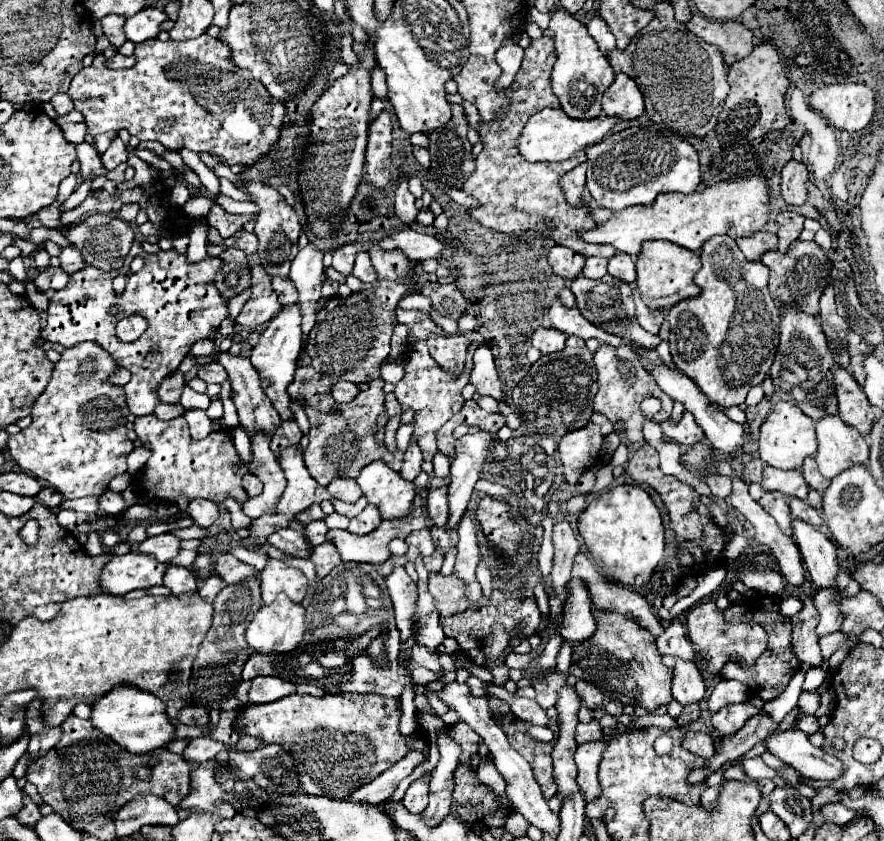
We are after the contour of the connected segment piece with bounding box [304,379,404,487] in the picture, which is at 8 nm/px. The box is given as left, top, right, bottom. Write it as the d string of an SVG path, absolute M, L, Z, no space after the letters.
M374 379L366 391L352 403L340 405L340 411L336 413L318 413L316 409L306 407L310 419L310 445L304 451L304 463L320 485L326 487L334 477L356 477L372 461L384 461L390 469L400 471L404 453L390 453L384 445L376 443L376 419L386 415L382 385L382 379Z

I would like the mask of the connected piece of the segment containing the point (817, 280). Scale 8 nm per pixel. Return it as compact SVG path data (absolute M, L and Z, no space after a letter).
M794 241L792 247L786 253L768 251L760 259L770 269L770 293L778 305L798 305L800 311L808 315L818 315L820 307L818 301L824 293L824 289L832 283L830 277L830 259L826 251L814 243L814 241Z

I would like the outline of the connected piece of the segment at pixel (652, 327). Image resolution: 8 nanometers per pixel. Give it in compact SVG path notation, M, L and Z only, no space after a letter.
M634 289L634 303L636 303L636 321L640 323L640 327L652 335L658 335L660 325L664 321L664 311L648 311L648 307L644 307L642 299L636 295L636 289Z

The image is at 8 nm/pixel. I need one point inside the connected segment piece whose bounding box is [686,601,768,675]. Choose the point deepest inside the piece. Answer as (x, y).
(717, 641)

